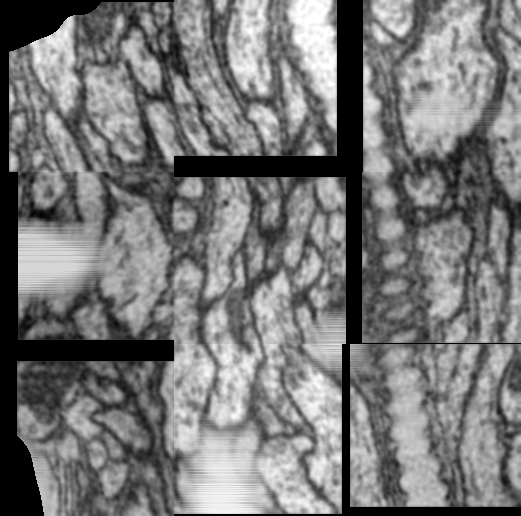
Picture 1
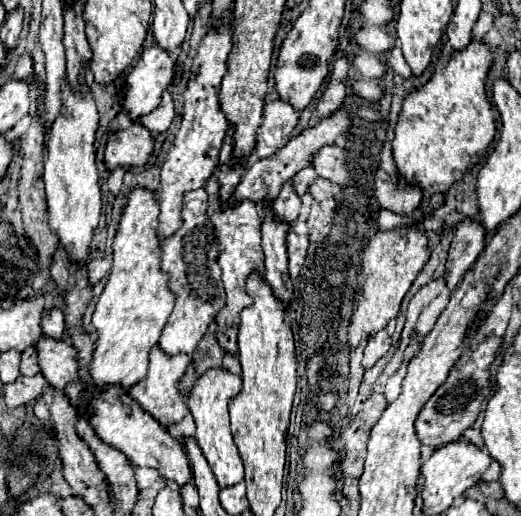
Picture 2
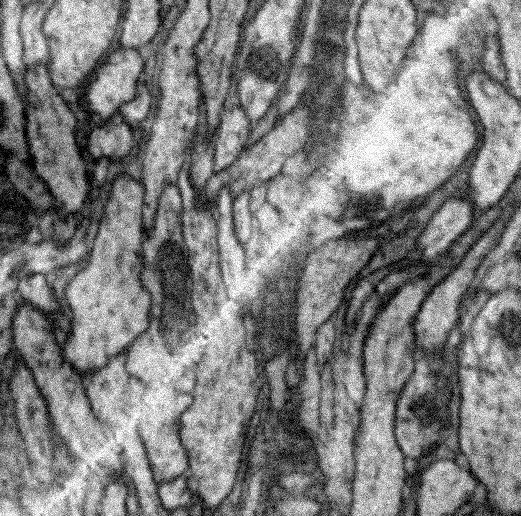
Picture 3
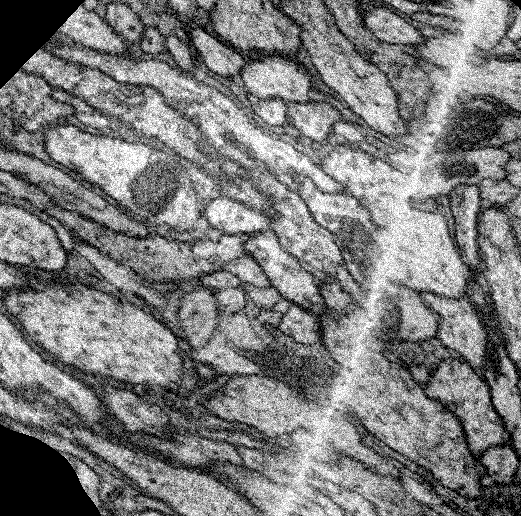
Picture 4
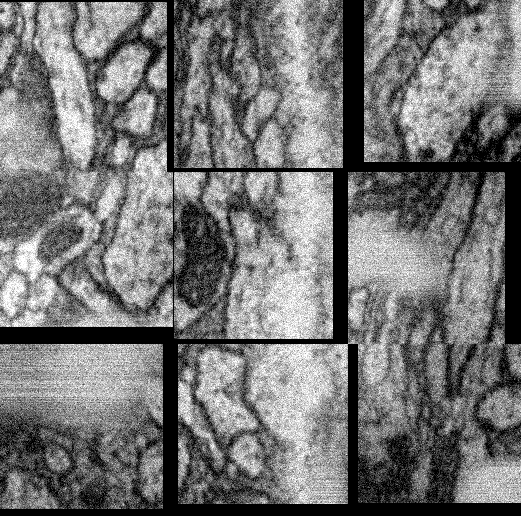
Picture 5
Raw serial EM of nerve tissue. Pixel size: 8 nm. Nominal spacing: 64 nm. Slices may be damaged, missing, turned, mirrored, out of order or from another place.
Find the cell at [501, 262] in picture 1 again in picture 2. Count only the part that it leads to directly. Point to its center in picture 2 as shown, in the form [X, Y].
[471, 239]

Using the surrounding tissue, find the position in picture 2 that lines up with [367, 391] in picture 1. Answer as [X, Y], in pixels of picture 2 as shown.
[298, 366]

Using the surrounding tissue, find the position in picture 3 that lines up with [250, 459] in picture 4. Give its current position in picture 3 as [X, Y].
[371, 312]

